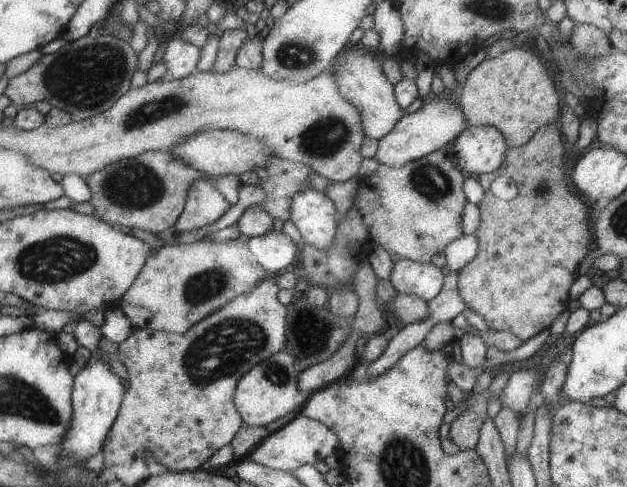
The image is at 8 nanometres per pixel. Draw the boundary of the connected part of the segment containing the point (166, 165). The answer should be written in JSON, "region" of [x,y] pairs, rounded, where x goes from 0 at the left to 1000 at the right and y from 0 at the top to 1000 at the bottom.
{"region":[[[233,310],[217,322],[191,326],[172,343],[152,351],[137,366],[147,392],[144,417],[150,423],[150,446],[188,468],[226,470],[244,480],[271,470],[287,446],[297,421],[300,384],[313,368],[344,376],[348,361],[335,363],[309,343],[300,343],[274,310]]]}

